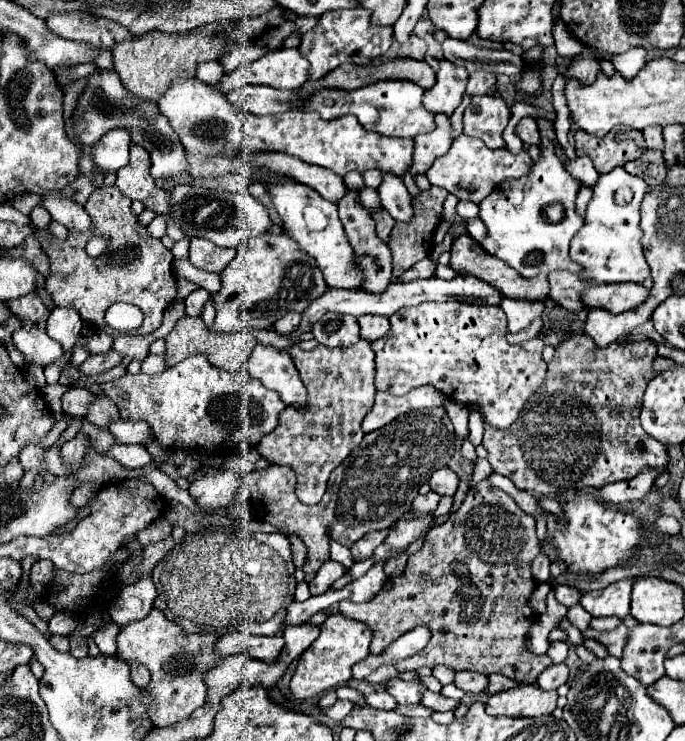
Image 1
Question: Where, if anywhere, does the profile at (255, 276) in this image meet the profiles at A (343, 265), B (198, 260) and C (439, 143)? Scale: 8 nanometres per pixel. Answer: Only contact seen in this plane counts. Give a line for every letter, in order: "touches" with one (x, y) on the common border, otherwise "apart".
A: touches (311, 257)
B: touches (228, 263)
C: apart

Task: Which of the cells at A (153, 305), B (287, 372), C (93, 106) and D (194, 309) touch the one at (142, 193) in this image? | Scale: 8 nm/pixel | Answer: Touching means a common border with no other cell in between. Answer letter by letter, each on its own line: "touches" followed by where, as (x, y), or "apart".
A: touches (122, 193)
B: apart
C: touches (149, 157)
D: apart

